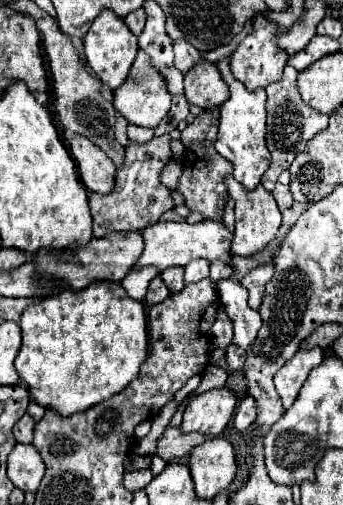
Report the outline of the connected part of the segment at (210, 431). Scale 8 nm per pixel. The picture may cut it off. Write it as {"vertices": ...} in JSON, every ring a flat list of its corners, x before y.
{"vertices":[[228,388,198,394,186,406,180,430,186,434,202,432,206,436,218,436,230,422,234,408,236,408,236,394]]}

